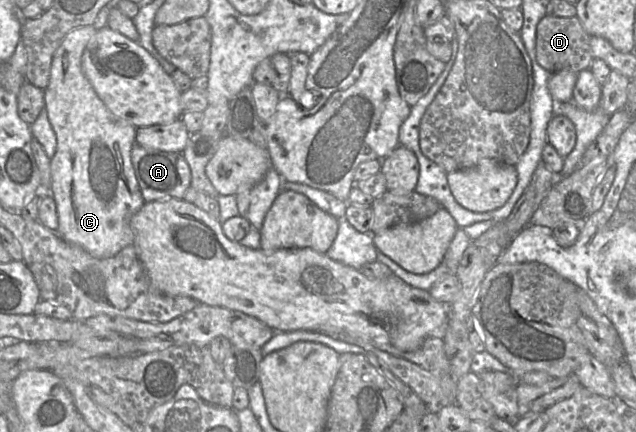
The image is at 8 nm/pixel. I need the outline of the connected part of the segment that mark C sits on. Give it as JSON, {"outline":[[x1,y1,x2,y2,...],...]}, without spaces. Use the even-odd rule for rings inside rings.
{"outline":[[82,26,70,31,60,46,54,53,50,78,47,87,44,89,44,108,47,112,49,122,56,135,56,151,50,158,50,195,54,198,58,216,57,234,64,240,76,244,85,249,95,258,108,258,117,254,119,251,134,243,134,232,130,226,132,216,140,210,146,203,141,194,134,168,131,161,131,151,135,143,136,127,115,117,97,96,90,82,85,77,82,70,82,55,90,40,94,37,97,30,93,26]]}

